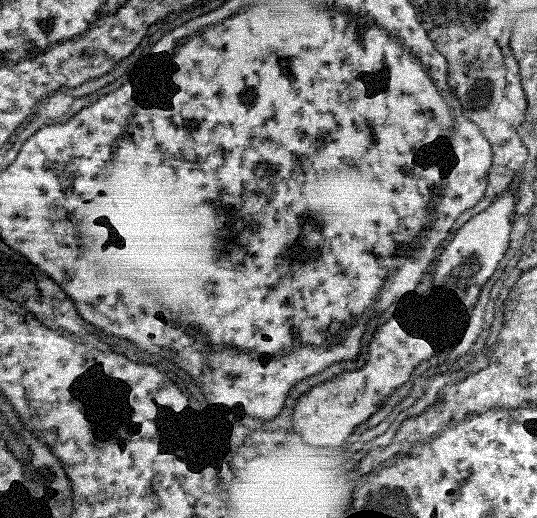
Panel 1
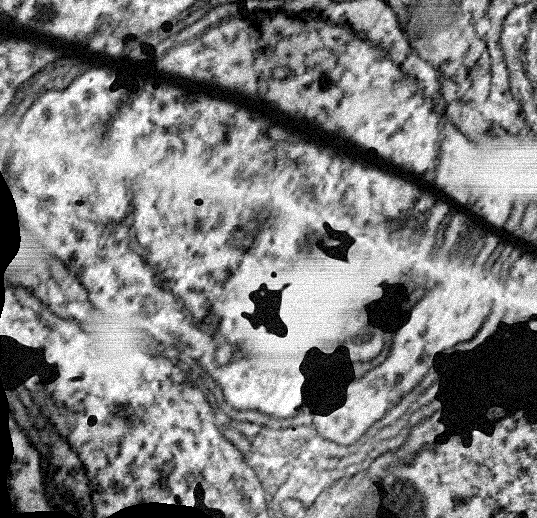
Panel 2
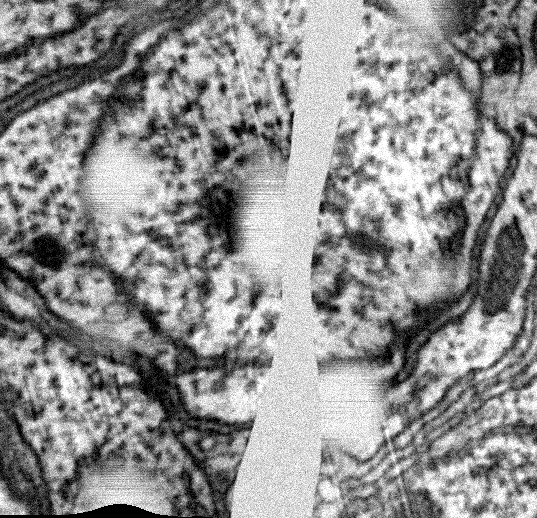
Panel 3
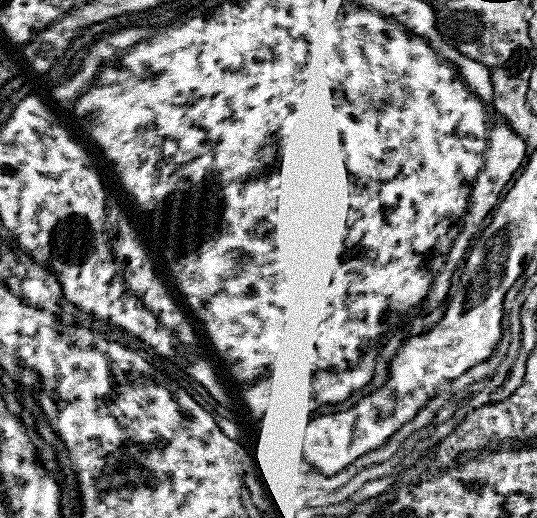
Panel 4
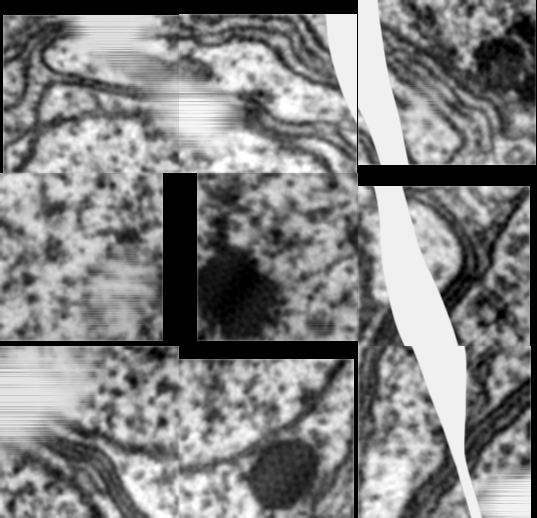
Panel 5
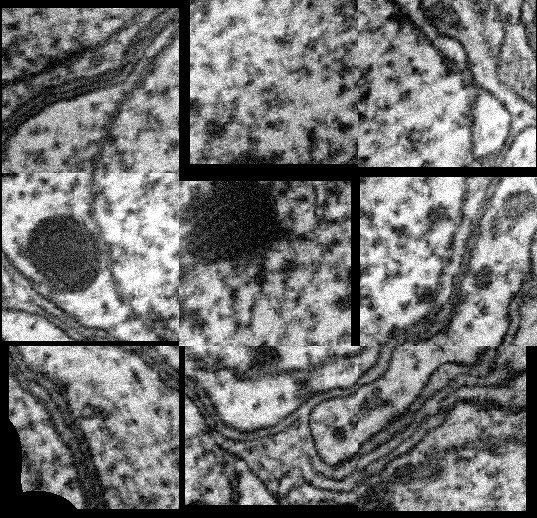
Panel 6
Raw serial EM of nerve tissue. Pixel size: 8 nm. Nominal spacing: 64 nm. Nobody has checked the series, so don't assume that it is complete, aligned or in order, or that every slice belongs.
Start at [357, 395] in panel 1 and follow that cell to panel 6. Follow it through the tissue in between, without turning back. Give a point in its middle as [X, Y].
[502, 259]

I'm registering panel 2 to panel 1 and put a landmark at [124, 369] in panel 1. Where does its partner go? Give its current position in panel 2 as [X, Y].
[140, 360]

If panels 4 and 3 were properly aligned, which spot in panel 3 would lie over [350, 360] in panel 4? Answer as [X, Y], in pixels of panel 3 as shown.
[386, 356]

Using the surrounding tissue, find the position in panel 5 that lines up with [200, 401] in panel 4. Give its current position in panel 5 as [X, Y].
[459, 291]

